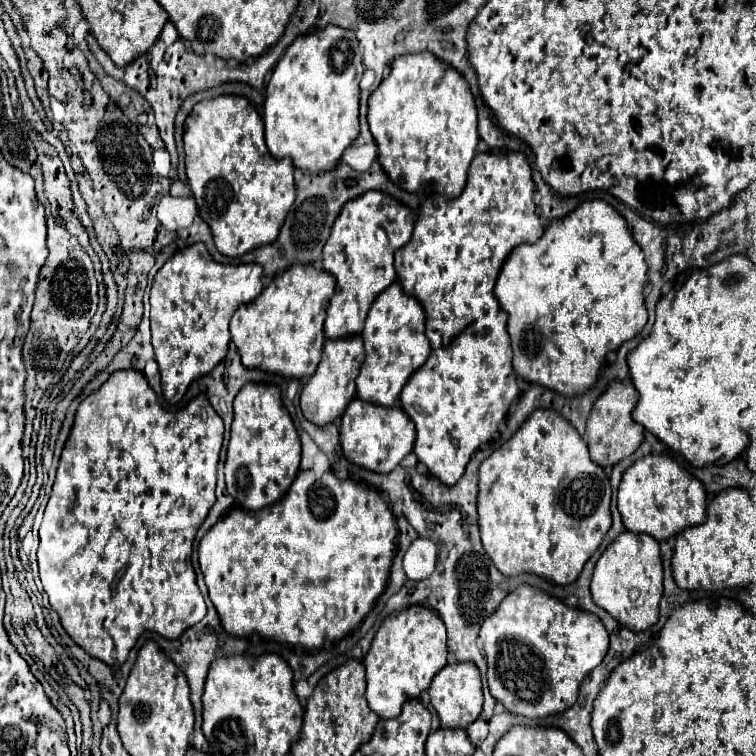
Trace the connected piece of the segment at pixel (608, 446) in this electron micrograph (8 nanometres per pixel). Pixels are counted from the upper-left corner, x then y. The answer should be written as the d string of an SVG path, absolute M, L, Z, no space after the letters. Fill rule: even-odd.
M615 380L595 402L595 406L587 418L587 444L589 444L589 454L591 454L593 462L597 462L599 466L603 466L603 468L615 466L617 462L631 456L641 446L645 428L631 418L631 412L637 406L637 400L639 400L639 394L631 384L623 384L623 382Z

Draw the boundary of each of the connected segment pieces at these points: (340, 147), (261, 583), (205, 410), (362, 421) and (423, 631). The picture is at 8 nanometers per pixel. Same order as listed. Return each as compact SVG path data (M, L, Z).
M327 24L309 36L299 36L279 58L265 94L265 140L275 158L291 158L295 168L309 172L333 170L341 160L345 148L359 136L359 80L363 76L363 62L357 52L357 38L351 30Z
M301 470L295 482L291 484L291 492L287 492L281 502L267 506L265 510L255 510L255 512L241 510L241 508L231 510L205 534L205 538L199 542L197 552L199 552L201 572L209 588L209 600L213 602L219 614L221 626L225 626L227 634L235 638L247 638L251 634L259 634L261 638L275 640L275 642L287 642L287 644L303 646L303 648L321 648L327 640L339 640L363 622L363 618L367 616L367 612L373 608L375 600L383 594L387 586L389 568L391 568L395 550L397 550L397 524L395 524L391 510L387 508L387 500L377 490L365 484L353 482L353 480L339 480L333 472L317 474L313 470Z
M137 370L113 372L111 378L97 392L93 392L91 396L87 396L81 402L77 416L75 416L73 430L69 434L69 440L67 440L61 460L59 460L51 498L49 498L45 514L43 514L43 522L39 528L37 556L39 556L39 574L41 574L43 588L49 596L53 610L61 618L61 626L87 654L101 658L109 666L121 666L127 660L137 638L145 630L157 632L167 640L177 640L189 626L201 622L201 618L205 616L205 600L195 582L191 552L193 552L195 534L197 534L199 526L203 524L203 520L207 518L211 506L215 504L215 474L217 474L221 442L223 442L223 420L217 416L217 412L213 410L213 406L205 398L205 394L199 394L197 398L193 398L187 404L187 408L183 408L183 416L169 414L167 410L163 410L159 406L157 394L147 384L147 378Z
M355 398L347 406L341 418L339 432L341 432L343 456L351 464L357 464L361 468L367 468L379 474L391 472L413 450L413 442L415 442L415 424L409 420L409 416L401 408L375 406L359 398Z
M409 606L395 616L389 616L381 628L377 630L373 644L363 660L367 668L367 704L379 718L397 718L401 714L401 706L409 700L417 700L421 692L425 692L433 680L433 676L447 664L447 636L445 624L439 614L425 606Z

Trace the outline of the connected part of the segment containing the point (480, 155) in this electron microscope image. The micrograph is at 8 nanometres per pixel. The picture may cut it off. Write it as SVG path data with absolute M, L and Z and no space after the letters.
M477 152L469 166L467 186L463 188L459 198L449 200L445 196L433 194L423 202L411 240L395 252L395 270L397 270L397 280L405 290L405 294L417 298L425 310L427 316L425 334L433 348L449 346L449 342L457 334L461 334L465 326L469 326L469 322L477 320L481 314L499 310L499 302L493 294L493 288L505 258L515 246L525 242L533 244L543 234L541 218L535 212L533 192L535 186L531 178L531 166L525 154L511 152L501 156L501 154Z

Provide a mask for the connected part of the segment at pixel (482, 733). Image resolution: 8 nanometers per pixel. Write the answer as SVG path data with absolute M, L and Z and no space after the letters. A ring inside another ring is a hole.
M481 718L475 720L473 724L467 726L467 734L475 746L481 746L481 742L487 738L487 722Z

